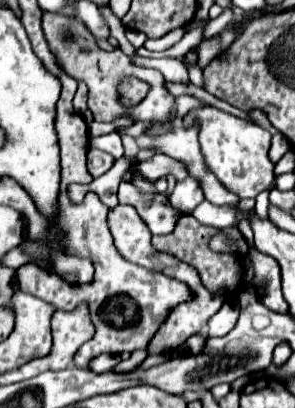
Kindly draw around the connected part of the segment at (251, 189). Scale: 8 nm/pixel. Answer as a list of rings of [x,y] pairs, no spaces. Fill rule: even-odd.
[[[214,106],[192,108],[186,116],[196,116],[200,128],[200,148],[206,160],[206,168],[210,168],[214,176],[218,176],[226,190],[238,194],[240,198],[256,198],[274,182],[274,162],[268,156],[272,138],[270,132],[252,122],[226,114]]]

